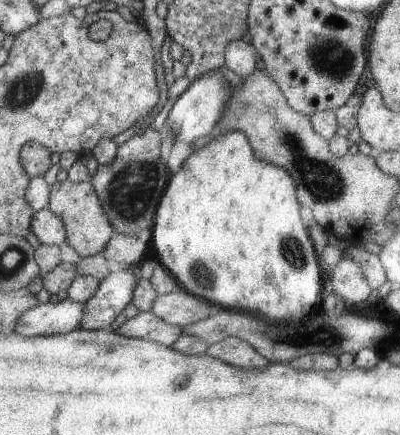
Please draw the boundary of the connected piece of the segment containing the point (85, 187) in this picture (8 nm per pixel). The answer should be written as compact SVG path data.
M67 179L61 183L55 182L49 208L54 215L63 219L69 235L68 243L82 258L104 252L116 231L92 181L73 183Z

